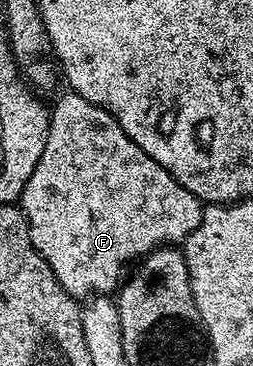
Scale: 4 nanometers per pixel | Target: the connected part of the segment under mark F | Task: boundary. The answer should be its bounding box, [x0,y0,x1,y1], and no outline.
[20,92,204,300]

